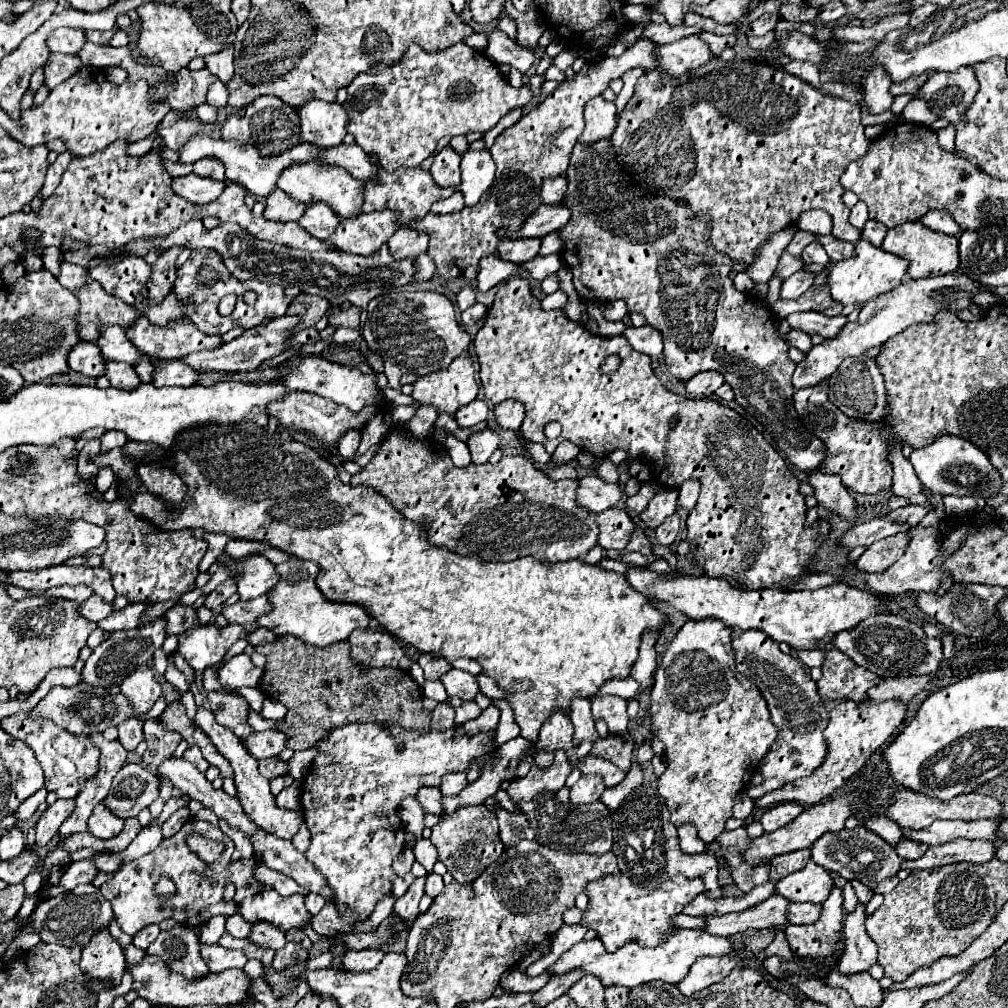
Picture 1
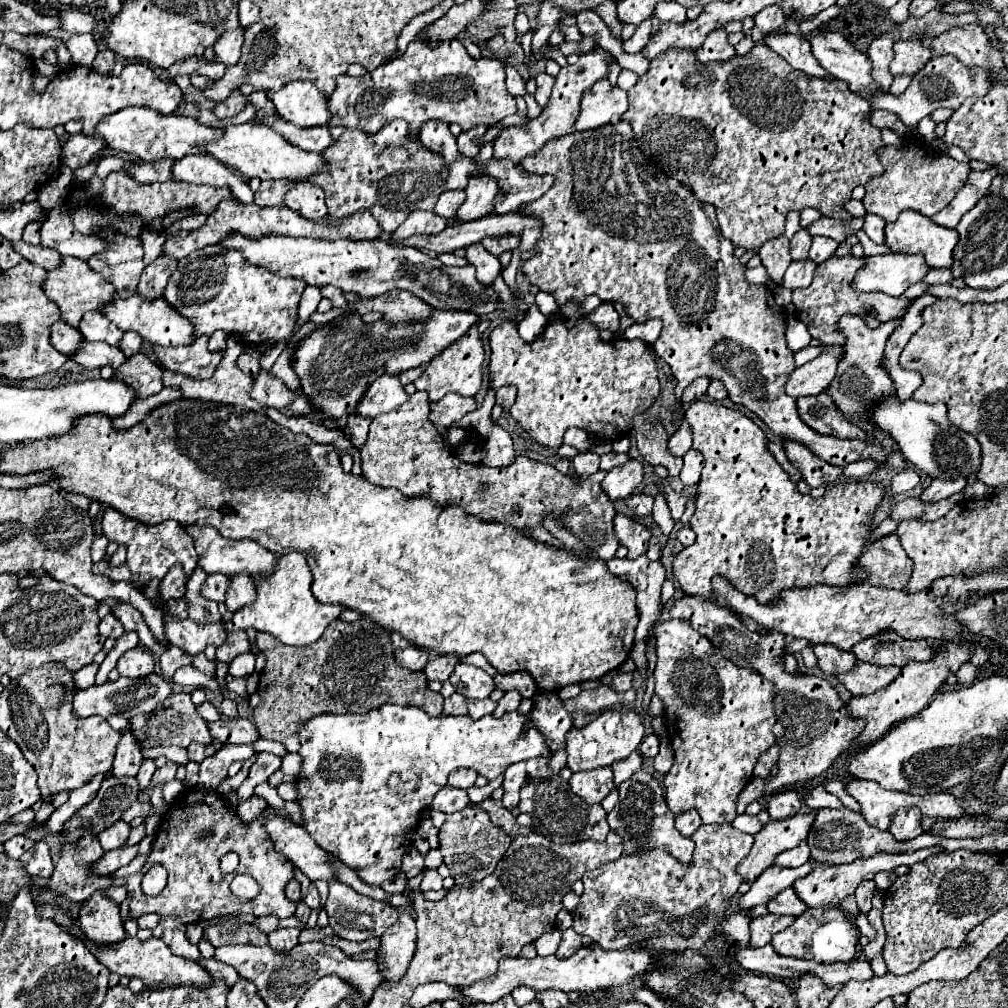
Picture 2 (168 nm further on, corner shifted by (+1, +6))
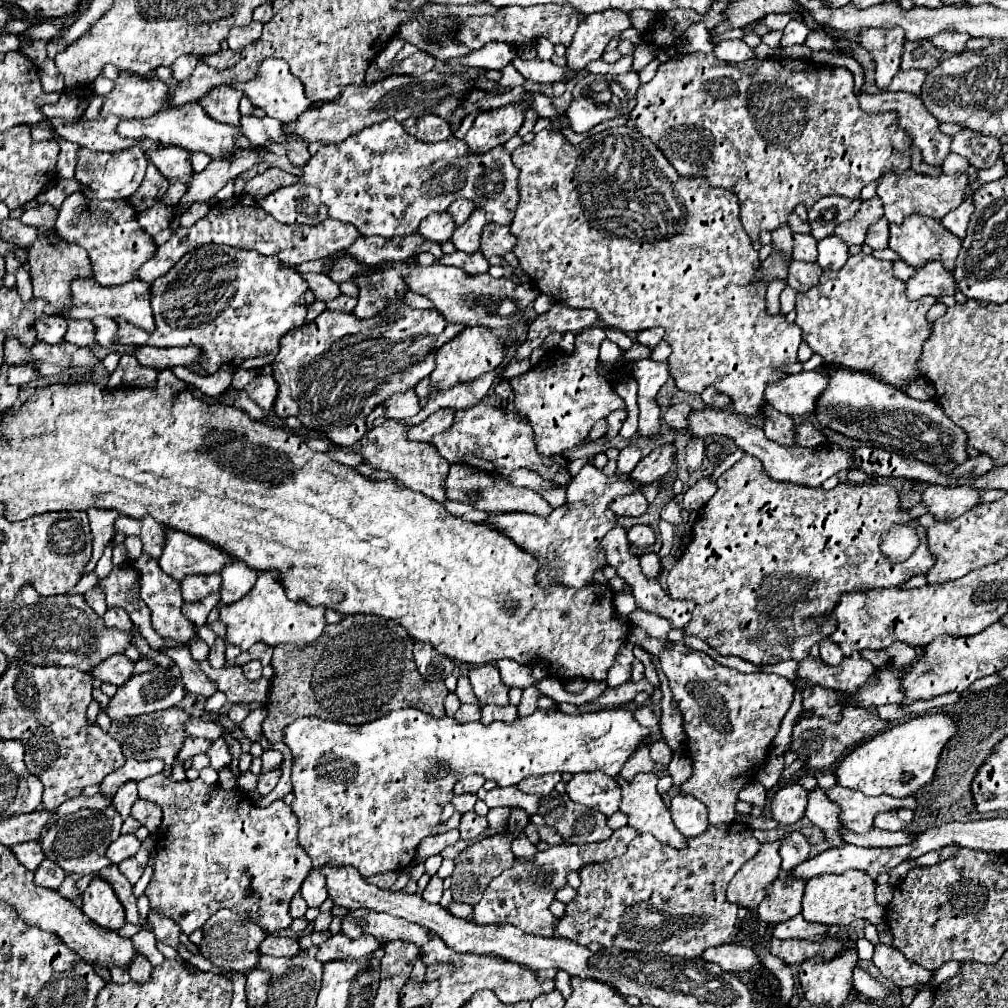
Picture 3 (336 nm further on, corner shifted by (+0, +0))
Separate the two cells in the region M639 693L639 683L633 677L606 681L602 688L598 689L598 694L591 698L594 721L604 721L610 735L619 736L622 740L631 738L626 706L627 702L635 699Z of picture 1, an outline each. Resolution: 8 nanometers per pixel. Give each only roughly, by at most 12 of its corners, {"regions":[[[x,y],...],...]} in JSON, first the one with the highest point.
{"regions":[[[627,679],[606,681],[600,696],[617,696],[627,702],[639,693],[639,683]],[[617,696],[591,698],[594,721],[608,734],[631,738],[627,701]]]}

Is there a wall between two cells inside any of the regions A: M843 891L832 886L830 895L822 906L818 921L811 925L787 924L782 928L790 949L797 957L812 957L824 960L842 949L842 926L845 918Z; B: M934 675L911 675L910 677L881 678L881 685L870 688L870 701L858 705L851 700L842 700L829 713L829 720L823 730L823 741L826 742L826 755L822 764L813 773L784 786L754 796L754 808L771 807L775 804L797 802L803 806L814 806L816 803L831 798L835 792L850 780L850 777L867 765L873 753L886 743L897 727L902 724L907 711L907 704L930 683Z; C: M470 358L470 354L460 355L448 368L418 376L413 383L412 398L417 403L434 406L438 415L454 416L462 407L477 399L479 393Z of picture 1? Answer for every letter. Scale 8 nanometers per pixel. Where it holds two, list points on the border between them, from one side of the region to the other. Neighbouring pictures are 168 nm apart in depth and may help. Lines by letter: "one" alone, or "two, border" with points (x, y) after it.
A: one
B: two, border (871, 700), (895, 699), (906, 704)
C: one

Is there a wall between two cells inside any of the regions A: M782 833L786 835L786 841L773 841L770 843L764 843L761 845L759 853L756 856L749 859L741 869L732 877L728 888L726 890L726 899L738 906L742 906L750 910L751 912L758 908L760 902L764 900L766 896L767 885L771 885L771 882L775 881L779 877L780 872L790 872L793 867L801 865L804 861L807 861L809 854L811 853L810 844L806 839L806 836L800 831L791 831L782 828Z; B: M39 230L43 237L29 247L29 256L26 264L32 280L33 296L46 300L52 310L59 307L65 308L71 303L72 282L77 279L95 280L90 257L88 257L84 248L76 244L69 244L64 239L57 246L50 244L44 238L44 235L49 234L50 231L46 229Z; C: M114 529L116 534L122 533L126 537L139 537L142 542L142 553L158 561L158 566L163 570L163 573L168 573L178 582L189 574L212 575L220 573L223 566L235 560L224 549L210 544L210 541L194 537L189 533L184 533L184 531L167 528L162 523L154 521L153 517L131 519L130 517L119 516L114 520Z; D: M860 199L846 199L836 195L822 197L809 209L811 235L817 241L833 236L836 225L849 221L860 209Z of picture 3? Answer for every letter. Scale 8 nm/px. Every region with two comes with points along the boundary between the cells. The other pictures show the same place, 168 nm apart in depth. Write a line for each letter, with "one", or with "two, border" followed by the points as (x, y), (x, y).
A: two, border (781, 842), (779, 844), (779, 853), (780, 868), (782, 870)
B: one
C: two, border (167, 528), (165, 531), (165, 542), (162, 545), (158, 560)
D: one

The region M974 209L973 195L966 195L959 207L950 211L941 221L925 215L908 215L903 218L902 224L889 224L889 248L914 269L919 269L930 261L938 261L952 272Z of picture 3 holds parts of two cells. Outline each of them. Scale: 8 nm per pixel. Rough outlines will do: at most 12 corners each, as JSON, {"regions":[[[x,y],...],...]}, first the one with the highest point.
{"regions":[[[973,195],[944,216],[940,224],[964,240],[973,215]],[[940,221],[889,224],[889,248],[914,269],[952,272],[962,240]]]}

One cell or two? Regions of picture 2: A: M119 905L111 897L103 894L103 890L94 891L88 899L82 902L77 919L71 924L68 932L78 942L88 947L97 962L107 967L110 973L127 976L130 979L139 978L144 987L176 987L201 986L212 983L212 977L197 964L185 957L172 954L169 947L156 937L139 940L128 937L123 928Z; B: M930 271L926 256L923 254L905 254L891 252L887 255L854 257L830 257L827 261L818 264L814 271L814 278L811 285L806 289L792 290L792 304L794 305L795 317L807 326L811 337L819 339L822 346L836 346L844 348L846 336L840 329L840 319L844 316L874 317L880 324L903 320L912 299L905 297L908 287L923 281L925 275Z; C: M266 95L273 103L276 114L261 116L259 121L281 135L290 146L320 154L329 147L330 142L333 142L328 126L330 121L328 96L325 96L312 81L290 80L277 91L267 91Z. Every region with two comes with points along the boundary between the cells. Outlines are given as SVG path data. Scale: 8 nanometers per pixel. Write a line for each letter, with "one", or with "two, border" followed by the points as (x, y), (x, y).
A: two, border (77, 919), (85, 936), (95, 942), (110, 944), (127, 937)
B: two, border (866, 257), (851, 284), (861, 291), (902, 295)
C: two, border (276, 114), (298, 126), (327, 126)

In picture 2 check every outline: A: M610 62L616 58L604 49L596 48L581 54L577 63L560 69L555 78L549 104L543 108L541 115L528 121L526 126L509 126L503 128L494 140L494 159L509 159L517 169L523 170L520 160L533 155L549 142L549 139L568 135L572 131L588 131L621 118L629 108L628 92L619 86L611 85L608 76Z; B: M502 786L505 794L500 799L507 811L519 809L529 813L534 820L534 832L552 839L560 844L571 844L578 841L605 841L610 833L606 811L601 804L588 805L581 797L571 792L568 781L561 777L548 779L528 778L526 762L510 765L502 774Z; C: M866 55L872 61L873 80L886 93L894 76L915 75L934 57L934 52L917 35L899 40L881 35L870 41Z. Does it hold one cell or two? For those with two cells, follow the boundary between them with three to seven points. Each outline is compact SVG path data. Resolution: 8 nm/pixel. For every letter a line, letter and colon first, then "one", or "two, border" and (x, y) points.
A: two, border (606, 77), (597, 79), (583, 92), (579, 101), (577, 116), (573, 123), (575, 129)
B: two, border (528, 778), (520, 787), (518, 807)
C: two, border (895, 40), (892, 46), (893, 55), (889, 64), (889, 71), (893, 76)

